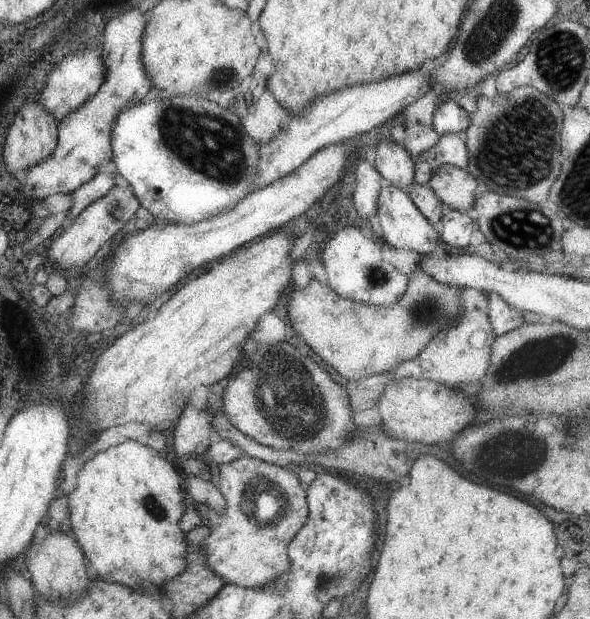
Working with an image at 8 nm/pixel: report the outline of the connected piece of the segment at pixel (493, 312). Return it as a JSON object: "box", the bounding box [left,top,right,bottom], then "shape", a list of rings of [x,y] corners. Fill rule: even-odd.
{"box":[487,294,524,336],"shape":[[[489,294],[487,316],[496,336],[504,335],[524,325],[523,312],[510,307],[499,295]]]}

